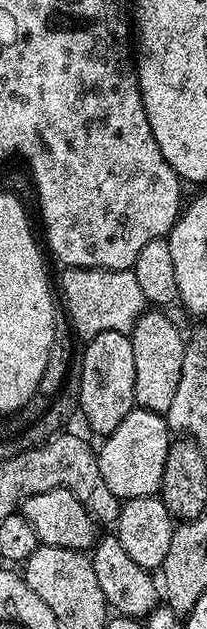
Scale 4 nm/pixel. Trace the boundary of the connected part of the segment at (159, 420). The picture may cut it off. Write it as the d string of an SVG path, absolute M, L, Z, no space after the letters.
M138 407L132 409L125 419L121 419L117 431L102 438L103 446L97 449L101 479L105 479L109 491L123 501L156 496L161 487L161 475L165 475L165 459L172 440L173 434L164 414Z

